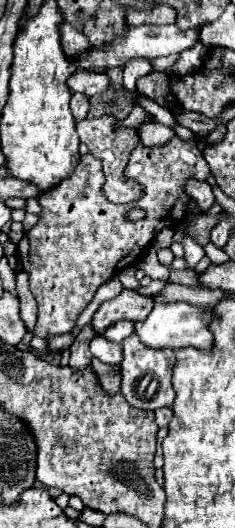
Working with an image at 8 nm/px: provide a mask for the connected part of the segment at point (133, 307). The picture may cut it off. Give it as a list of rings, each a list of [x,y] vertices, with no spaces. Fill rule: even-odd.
[[[124,288],[116,298],[106,300],[98,308],[98,312],[94,314],[94,318],[90,322],[90,328],[96,334],[104,334],[108,330],[108,326],[116,324],[118,320],[132,320],[132,322],[144,320],[150,314],[152,306],[154,306],[152,298],[140,296],[138,292]]]

